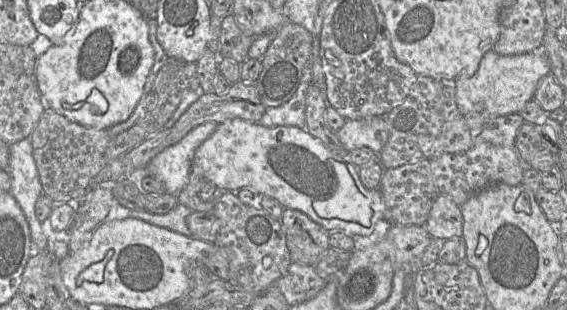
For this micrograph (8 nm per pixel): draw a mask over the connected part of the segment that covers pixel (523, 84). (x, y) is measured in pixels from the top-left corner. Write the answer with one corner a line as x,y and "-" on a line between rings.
541,45
532,52
503,56
493,49
485,53
475,74
457,78
456,107
463,114
481,114
488,117
518,113
534,98
537,86
550,73
550,64

